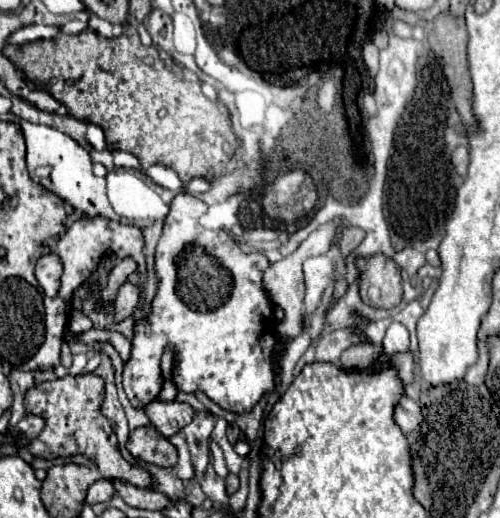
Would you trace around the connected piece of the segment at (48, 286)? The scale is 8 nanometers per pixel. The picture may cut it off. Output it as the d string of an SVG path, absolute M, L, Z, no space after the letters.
M45 254L37 260L35 276L39 280L39 286L47 296L55 296L59 292L59 276L61 276L61 264L55 254Z

